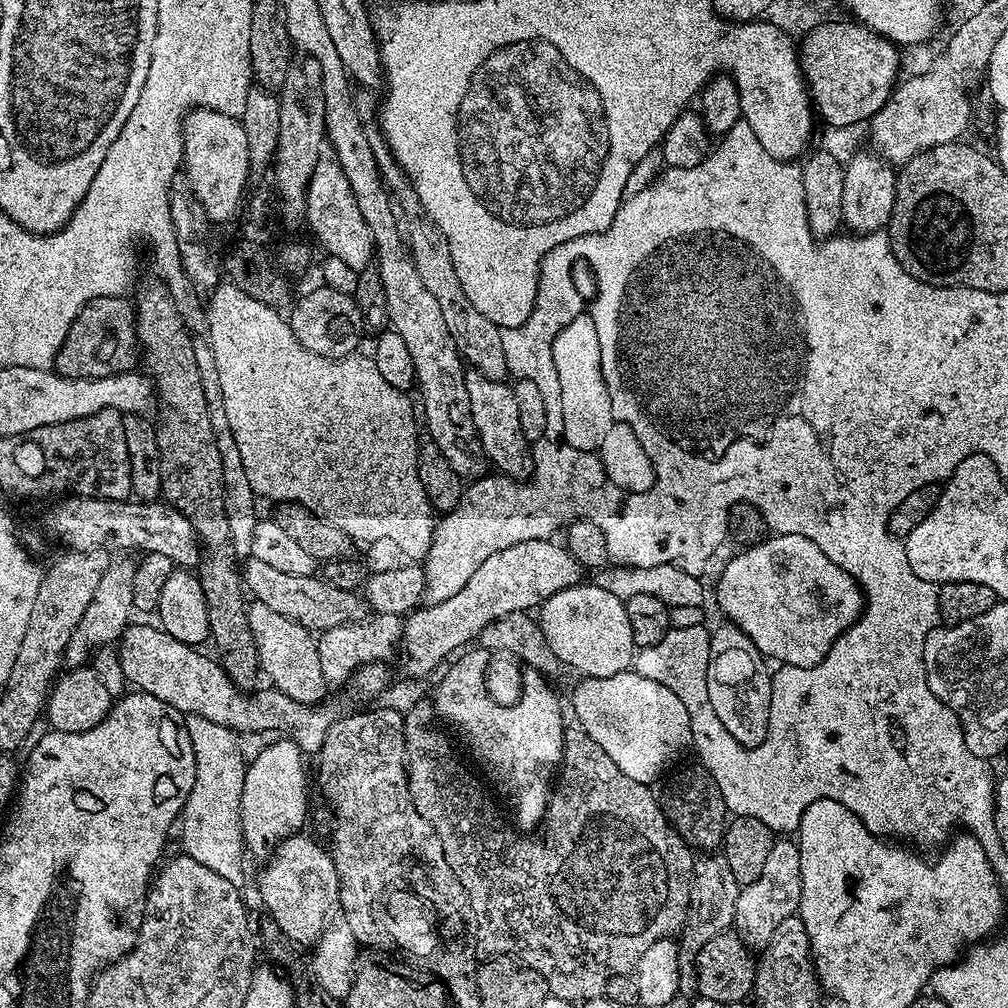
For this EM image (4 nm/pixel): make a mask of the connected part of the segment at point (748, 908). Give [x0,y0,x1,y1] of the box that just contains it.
[734,838,801,950]

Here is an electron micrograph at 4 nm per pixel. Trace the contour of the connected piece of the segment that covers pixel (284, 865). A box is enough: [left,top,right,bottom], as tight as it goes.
[260,834,340,945]

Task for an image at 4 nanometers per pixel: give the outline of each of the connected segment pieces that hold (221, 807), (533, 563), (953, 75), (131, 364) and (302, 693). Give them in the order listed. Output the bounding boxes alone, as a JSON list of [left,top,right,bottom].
[[178,716,246,886],[402,538,586,678],[866,23,980,166],[55,295,138,380],[247,600,330,704]]

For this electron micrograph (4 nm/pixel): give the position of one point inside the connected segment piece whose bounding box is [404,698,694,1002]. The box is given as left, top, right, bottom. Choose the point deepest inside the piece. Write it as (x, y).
(610, 877)

